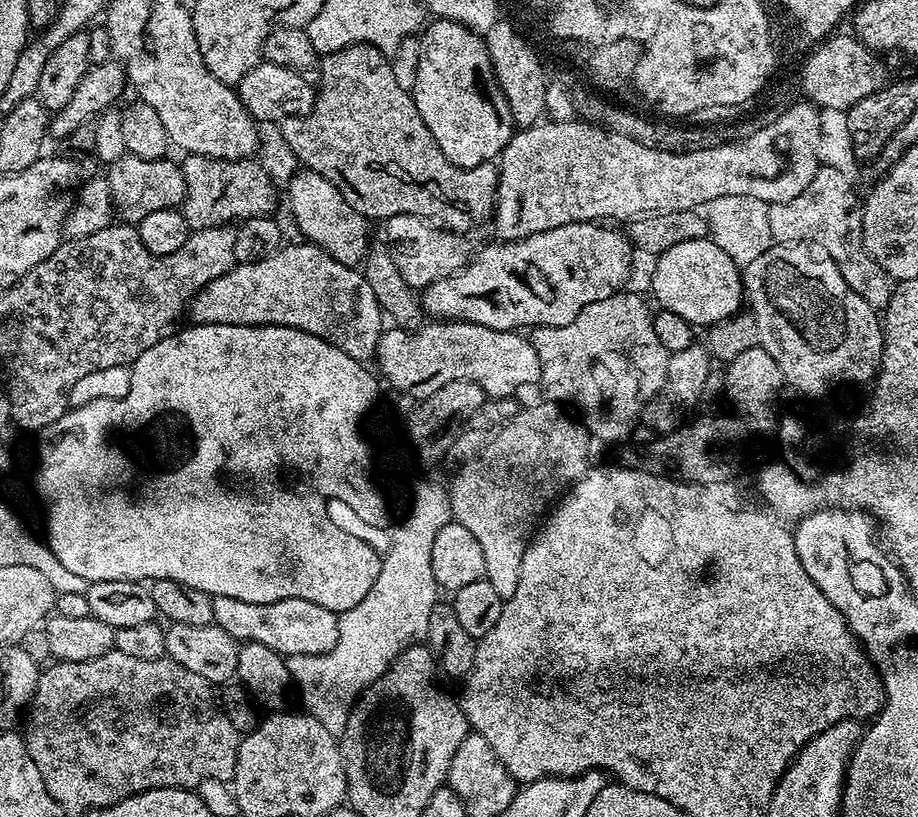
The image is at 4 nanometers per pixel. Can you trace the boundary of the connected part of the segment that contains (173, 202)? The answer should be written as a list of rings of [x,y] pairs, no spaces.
[[[125,154],[109,163],[106,170],[112,206],[121,221],[135,226],[142,218],[146,218],[146,214],[154,214],[154,210],[180,208],[184,203],[185,182],[182,170],[180,164],[172,161],[172,158],[151,160]]]

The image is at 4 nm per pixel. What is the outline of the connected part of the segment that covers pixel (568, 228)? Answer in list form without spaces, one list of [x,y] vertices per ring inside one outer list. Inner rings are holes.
[[[600,222],[567,224],[554,230],[530,234],[521,240],[491,242],[477,256],[475,253],[459,272],[436,280],[423,289],[423,311],[432,318],[465,320],[503,332],[570,326],[570,322],[574,322],[574,318],[578,318],[586,306],[615,296],[627,285],[624,283],[632,268],[634,249],[623,231],[615,232],[612,228],[615,227]]]

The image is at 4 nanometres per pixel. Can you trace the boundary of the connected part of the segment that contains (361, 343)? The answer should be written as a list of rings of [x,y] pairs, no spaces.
[[[285,243],[274,254],[258,262],[237,264],[229,272],[222,274],[222,278],[214,278],[214,282],[202,288],[188,303],[187,319],[193,324],[281,324],[287,328],[297,328],[306,334],[314,334],[314,338],[322,338],[330,342],[330,346],[338,346],[338,350],[350,354],[350,358],[361,362],[371,361],[375,357],[376,343],[382,331],[382,311],[363,271],[357,270],[353,265],[338,262],[317,244],[299,243]]]

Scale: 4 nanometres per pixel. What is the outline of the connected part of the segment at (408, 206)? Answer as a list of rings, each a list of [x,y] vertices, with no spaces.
[[[352,44],[349,48],[327,53],[319,61],[319,72],[320,84],[318,80],[316,101],[312,109],[305,116],[291,116],[279,121],[278,125],[282,138],[286,140],[286,145],[290,146],[290,150],[296,156],[297,165],[303,166],[314,174],[322,174],[322,178],[329,180],[340,191],[342,198],[346,198],[346,202],[350,202],[350,206],[359,216],[372,222],[375,220],[383,222],[389,220],[394,214],[414,214],[431,222],[435,227],[444,229],[445,232],[468,234],[471,228],[478,227],[487,216],[489,219],[493,215],[496,207],[497,165],[489,162],[473,168],[459,168],[450,163],[446,154],[442,154],[442,150],[438,150],[438,142],[434,142],[434,134],[430,134],[430,130],[426,130],[426,122],[422,122],[422,114],[418,114],[418,106],[414,102],[411,91],[405,85],[400,84],[398,78],[394,78],[391,59],[385,53],[379,52],[377,48],[369,44]]]

